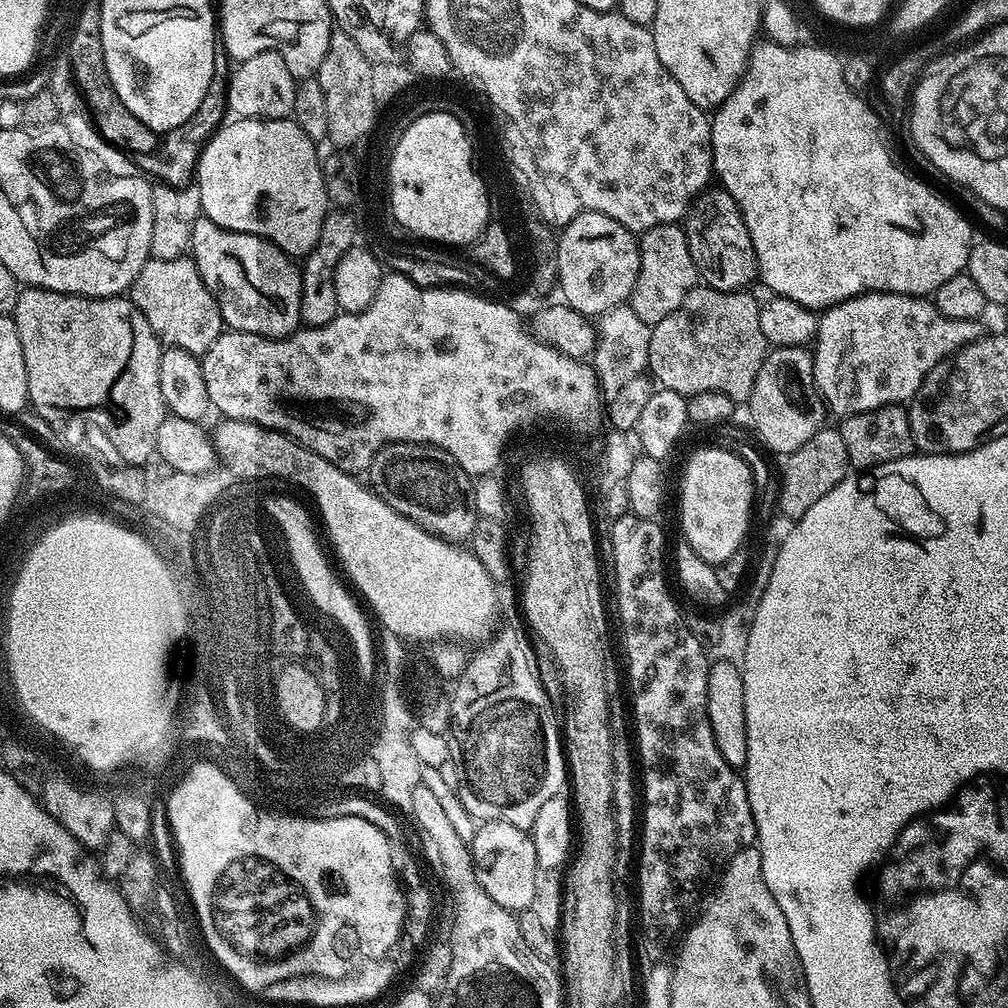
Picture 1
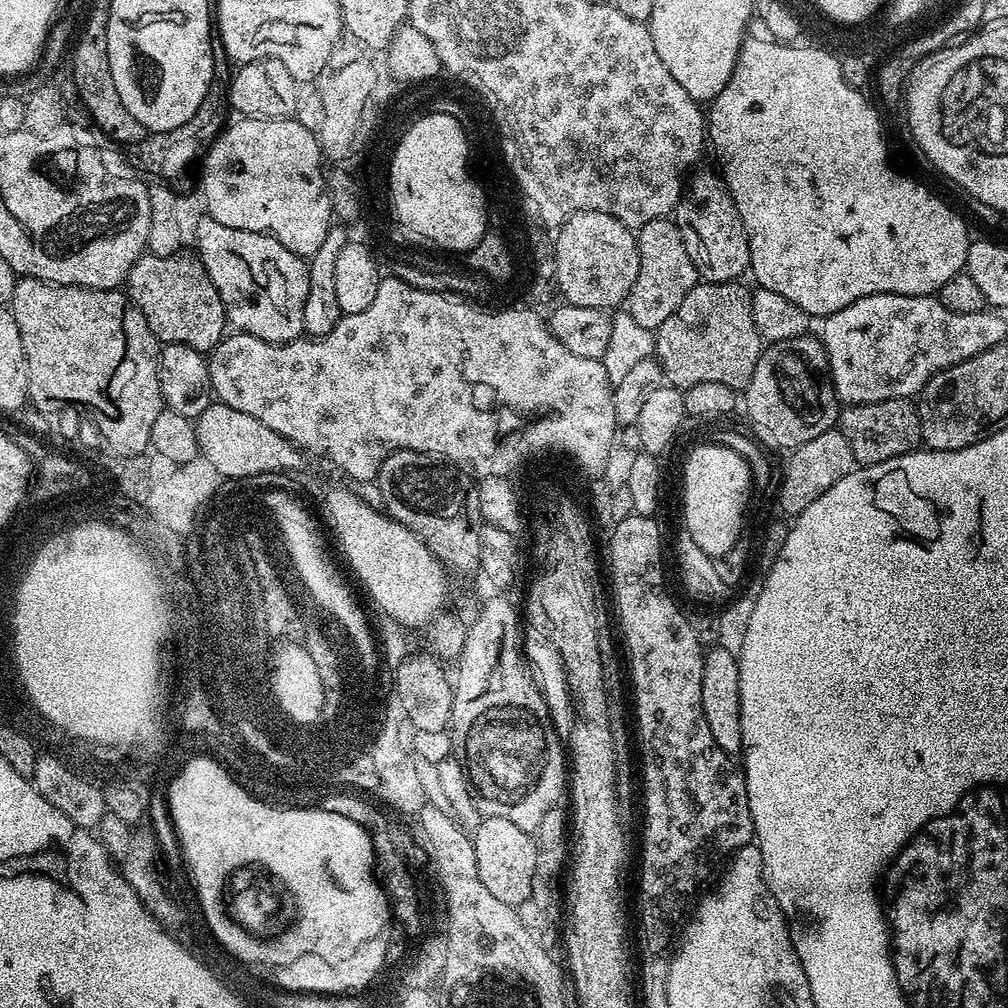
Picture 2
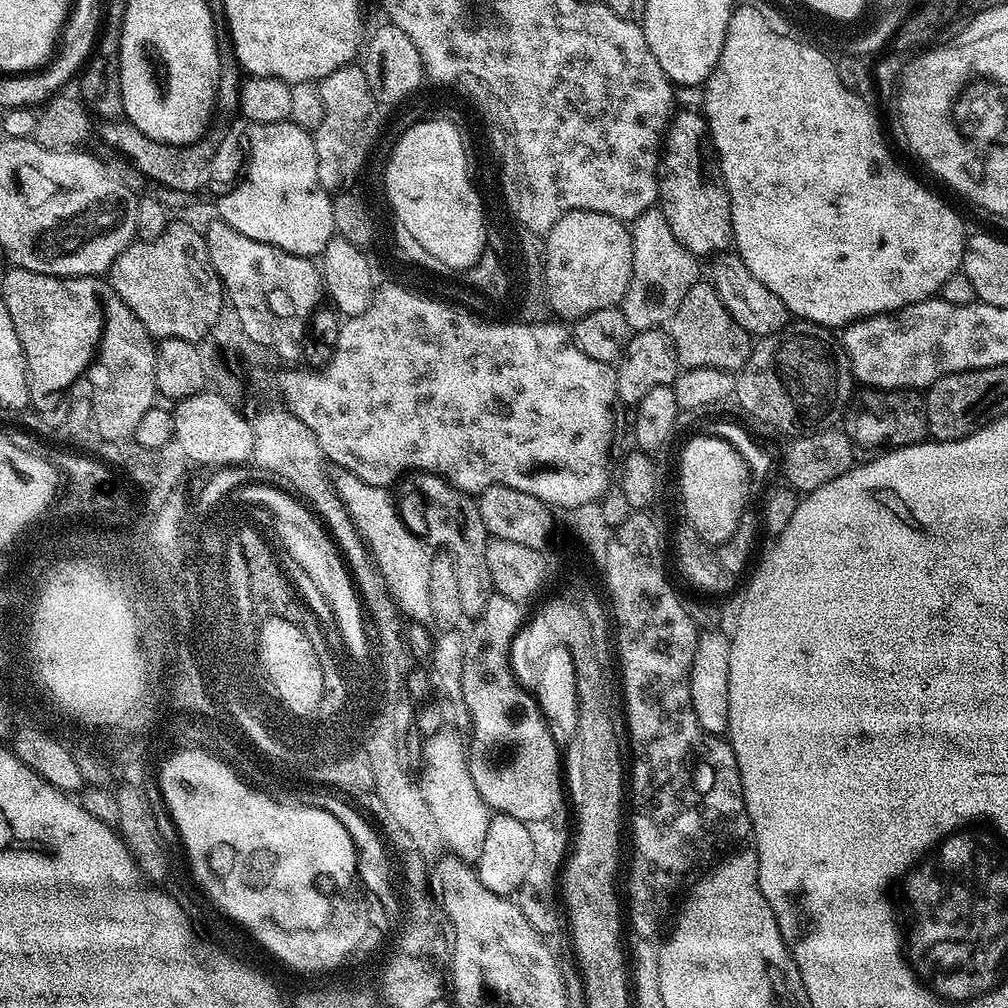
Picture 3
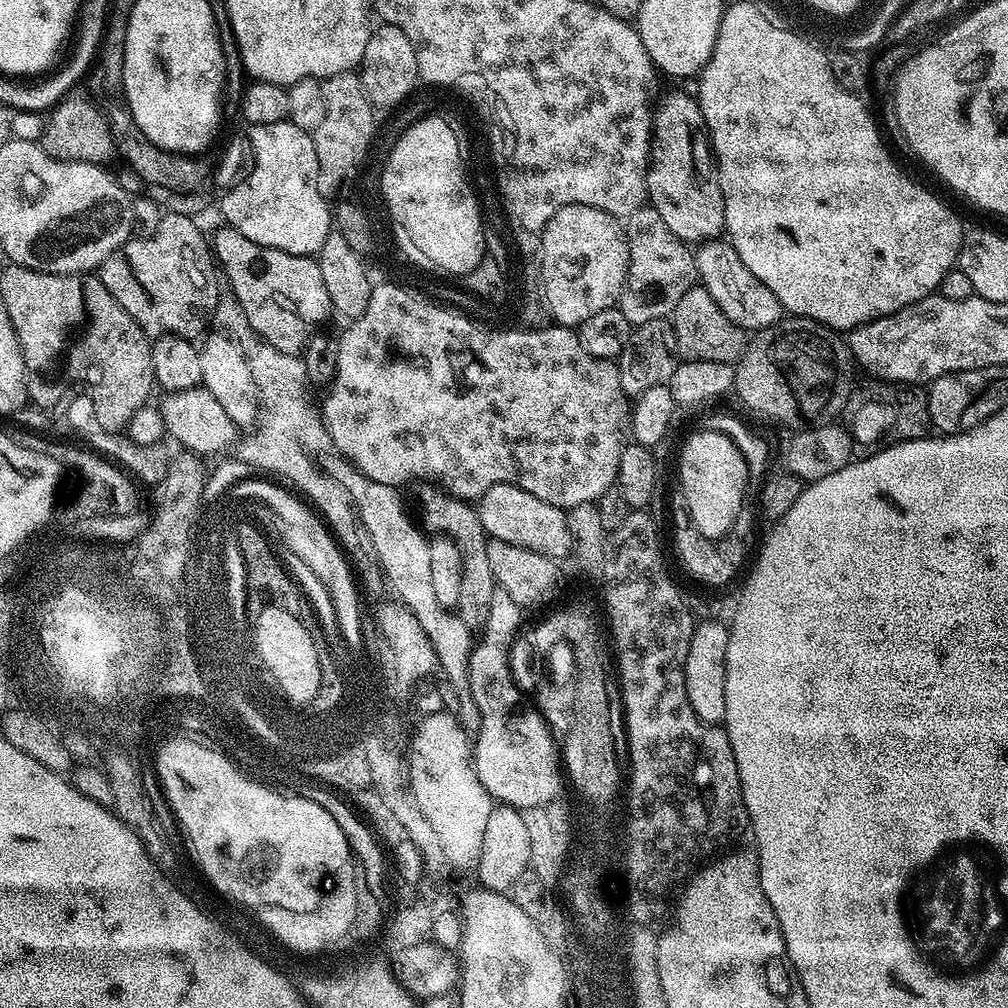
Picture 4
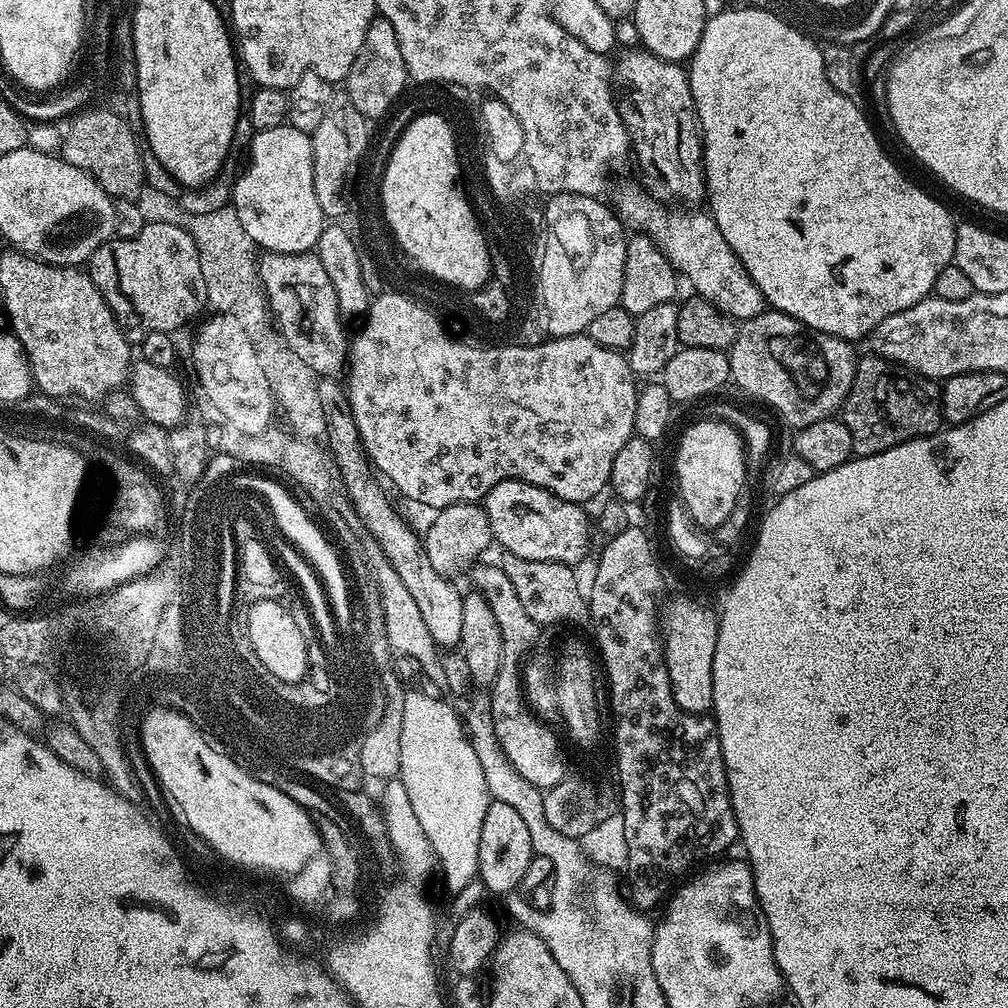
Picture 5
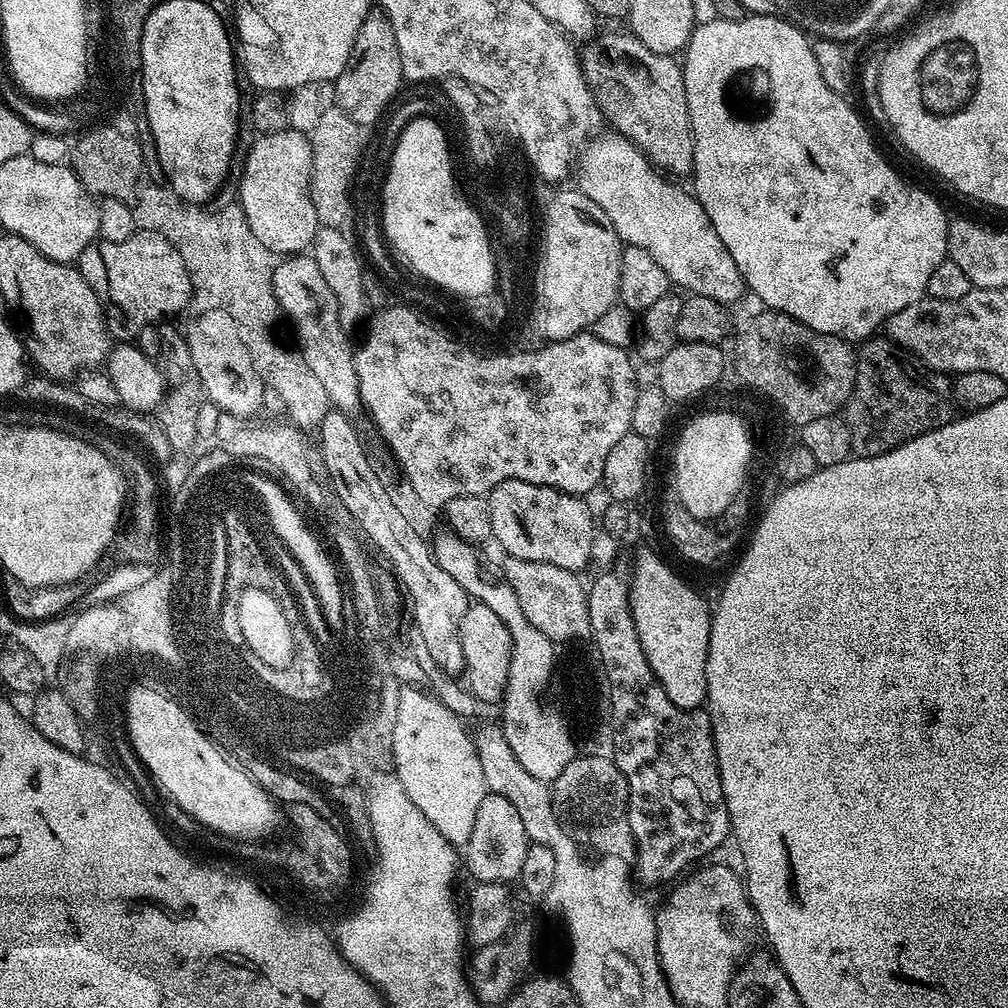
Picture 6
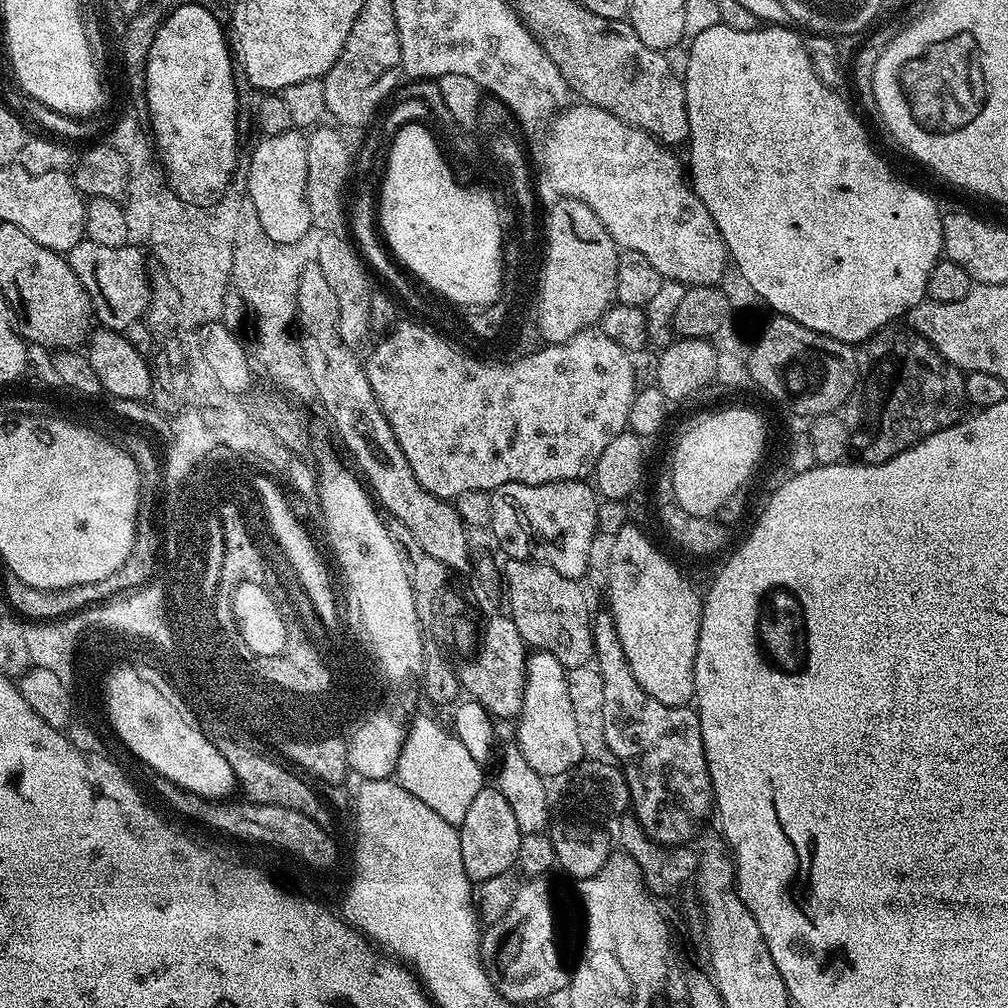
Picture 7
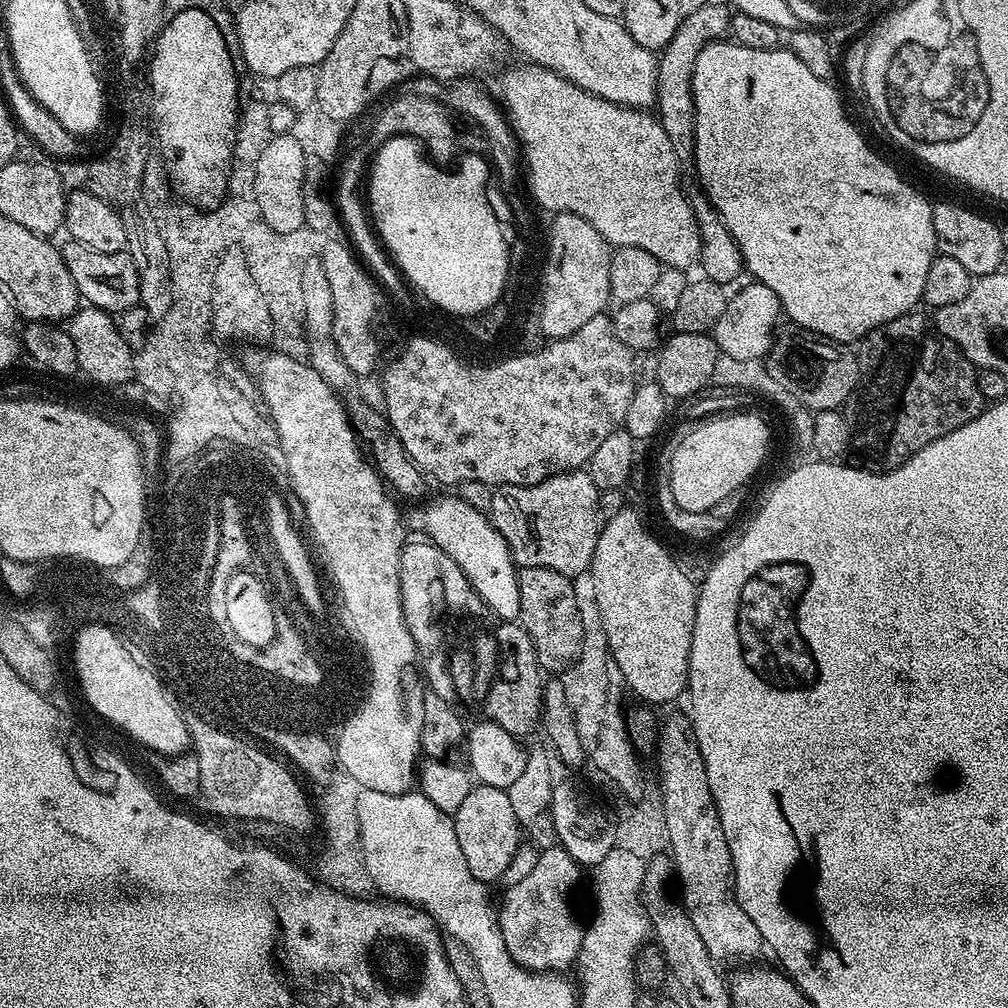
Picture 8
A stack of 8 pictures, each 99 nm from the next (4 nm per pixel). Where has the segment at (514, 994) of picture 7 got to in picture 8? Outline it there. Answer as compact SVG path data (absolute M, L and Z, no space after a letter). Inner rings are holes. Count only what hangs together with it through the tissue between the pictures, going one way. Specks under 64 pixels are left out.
M564 847L545 848L540 853L534 870L517 884L508 884L508 893L504 896L504 905L499 905L499 922L506 950L523 969L538 973L563 973L570 966L577 944L581 943L585 925L580 924L576 912L572 909L572 891L580 884L579 864Z

